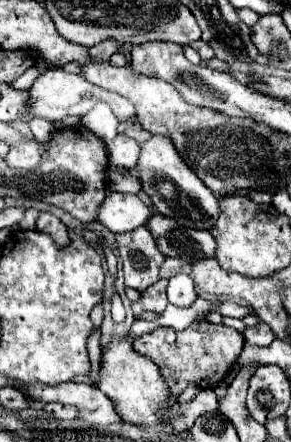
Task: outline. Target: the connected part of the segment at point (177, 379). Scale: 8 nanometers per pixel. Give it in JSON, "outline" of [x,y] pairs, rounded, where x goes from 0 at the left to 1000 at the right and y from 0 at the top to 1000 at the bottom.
{"outline":[[[701,724],[660,729],[625,751],[598,742],[543,742],[515,756],[460,765],[460,783],[467,796],[515,801],[515,814],[543,824],[584,887],[598,896],[619,896],[653,864],[674,864],[687,878],[742,878],[756,860],[784,851],[797,824],[818,814],[838,787],[838,760],[784,738],[742,738]]]}

